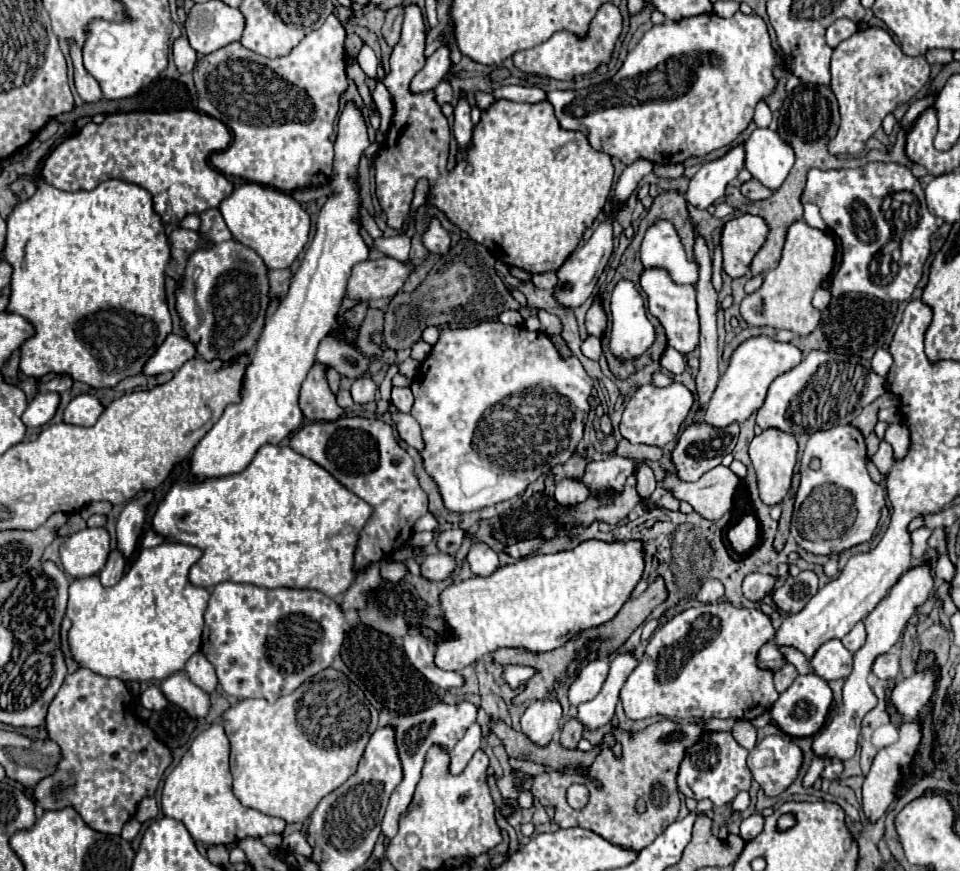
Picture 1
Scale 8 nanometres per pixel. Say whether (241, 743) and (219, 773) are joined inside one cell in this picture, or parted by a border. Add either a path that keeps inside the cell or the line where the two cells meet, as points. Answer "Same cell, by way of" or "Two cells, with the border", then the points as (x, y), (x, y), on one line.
Two cells, with the border (221, 721), (225, 726), (231, 744), (229, 767), (230, 772), (233, 776), (233, 793), (244, 806), (260, 810)

